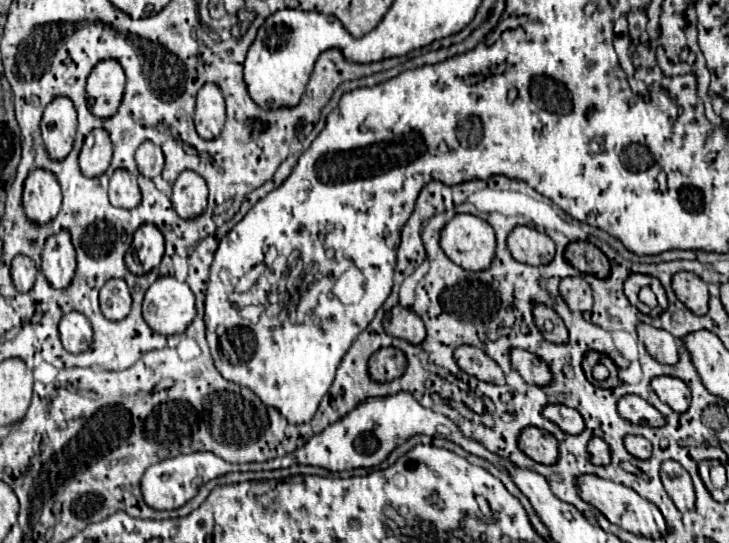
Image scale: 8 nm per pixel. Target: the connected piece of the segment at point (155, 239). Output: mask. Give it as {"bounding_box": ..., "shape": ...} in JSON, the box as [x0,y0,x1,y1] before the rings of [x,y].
{"bounding_box":[126,224,164,274],"shape":[[[142,224],[134,232],[132,246],[126,252],[126,266],[134,274],[148,274],[164,256],[164,236],[154,224]]]}

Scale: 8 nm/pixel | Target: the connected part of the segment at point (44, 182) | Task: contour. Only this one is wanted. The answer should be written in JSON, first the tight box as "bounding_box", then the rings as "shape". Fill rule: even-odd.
{"bounding_box":[24,168,62,224],"shape":[[[36,168],[24,182],[24,210],[32,222],[46,224],[62,204],[60,184],[50,170]]]}

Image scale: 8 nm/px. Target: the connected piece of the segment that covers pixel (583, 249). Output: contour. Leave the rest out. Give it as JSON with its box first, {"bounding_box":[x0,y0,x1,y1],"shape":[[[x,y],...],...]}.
{"bounding_box":[564,242,610,278],"shape":[[[570,242],[564,250],[564,258],[582,274],[592,274],[596,278],[606,278],[610,274],[610,262],[606,254],[590,242]]]}

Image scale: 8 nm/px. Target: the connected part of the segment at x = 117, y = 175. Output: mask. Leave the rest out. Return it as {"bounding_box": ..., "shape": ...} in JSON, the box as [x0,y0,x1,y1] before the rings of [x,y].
{"bounding_box":[110,170,140,208],"shape":[[[116,170],[110,176],[110,202],[118,208],[136,208],[140,204],[136,178],[128,170]]]}

